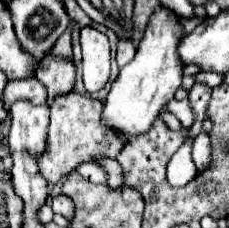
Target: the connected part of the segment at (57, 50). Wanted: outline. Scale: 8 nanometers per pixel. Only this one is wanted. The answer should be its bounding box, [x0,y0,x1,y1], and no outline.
[47,20,75,60]

